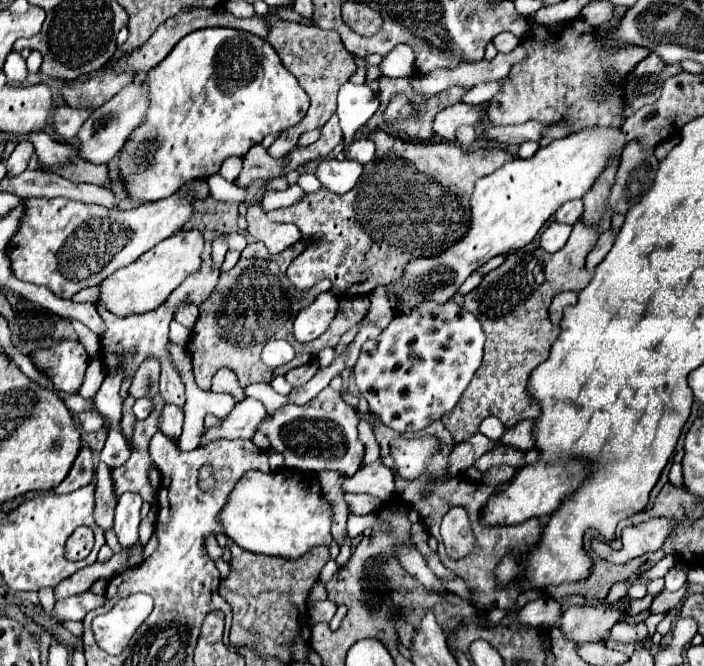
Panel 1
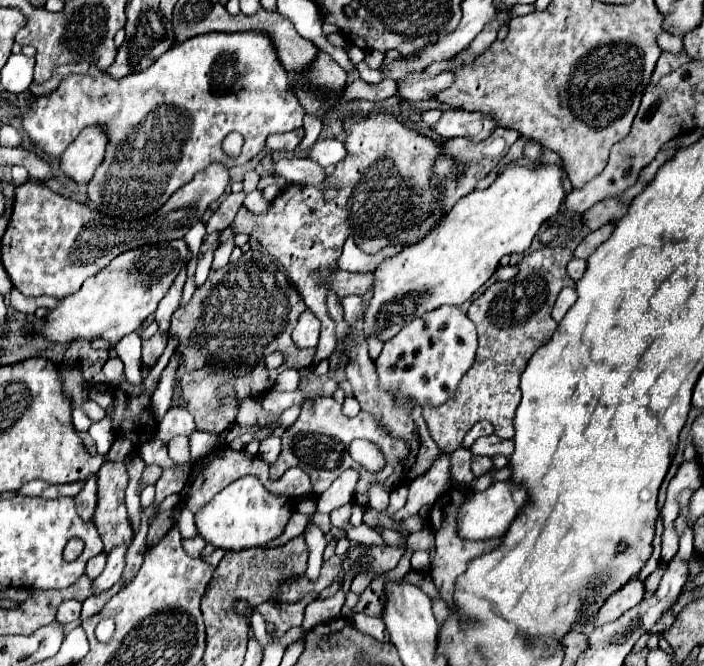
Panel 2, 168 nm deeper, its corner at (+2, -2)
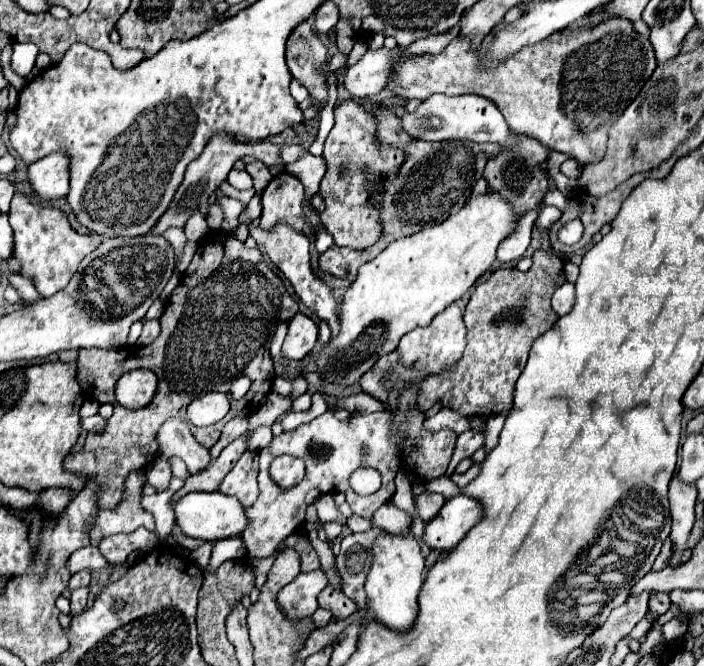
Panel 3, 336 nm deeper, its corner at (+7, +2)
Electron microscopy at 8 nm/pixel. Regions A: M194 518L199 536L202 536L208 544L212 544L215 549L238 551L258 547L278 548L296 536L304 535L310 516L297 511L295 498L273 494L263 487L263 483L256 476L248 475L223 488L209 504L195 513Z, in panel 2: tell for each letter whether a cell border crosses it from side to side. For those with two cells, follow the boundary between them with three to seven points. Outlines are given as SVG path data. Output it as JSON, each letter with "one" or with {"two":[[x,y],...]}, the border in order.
{"A":{"two":[[296,509],[286,521],[282,532],[269,543],[260,546]]}}

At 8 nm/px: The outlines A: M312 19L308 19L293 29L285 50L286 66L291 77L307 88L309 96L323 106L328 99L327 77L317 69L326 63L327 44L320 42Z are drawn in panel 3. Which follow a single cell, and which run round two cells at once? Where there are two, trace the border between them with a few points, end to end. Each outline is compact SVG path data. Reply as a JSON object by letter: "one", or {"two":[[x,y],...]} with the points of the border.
{"A":"one"}

